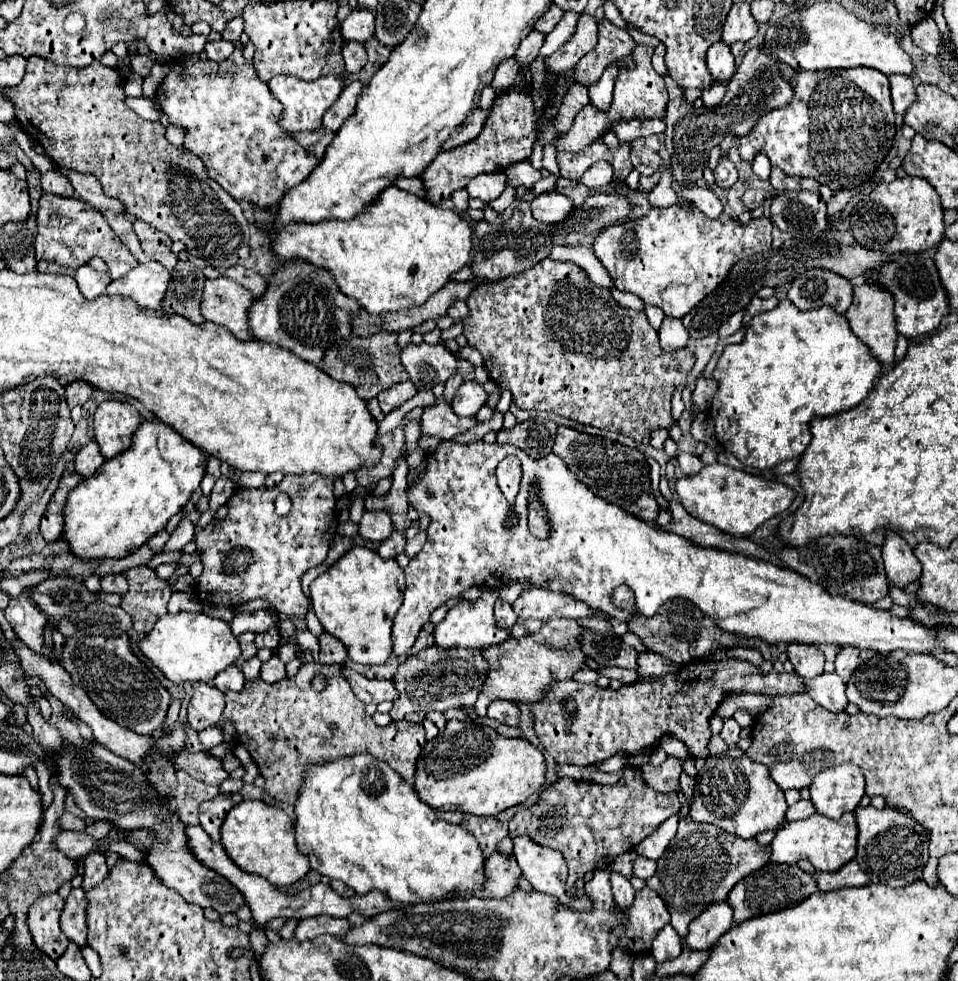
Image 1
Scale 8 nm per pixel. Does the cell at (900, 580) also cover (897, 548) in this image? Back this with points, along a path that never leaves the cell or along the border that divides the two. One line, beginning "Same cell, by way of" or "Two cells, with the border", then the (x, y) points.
Same cell, by way of (902, 564)

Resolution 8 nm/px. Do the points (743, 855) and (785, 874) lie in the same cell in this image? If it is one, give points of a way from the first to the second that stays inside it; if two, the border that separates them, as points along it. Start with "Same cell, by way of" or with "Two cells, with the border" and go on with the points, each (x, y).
Two cells, with the border (727, 899), (733, 887), (741, 879), (748, 877), (757, 869), (764, 867), (770, 862)

